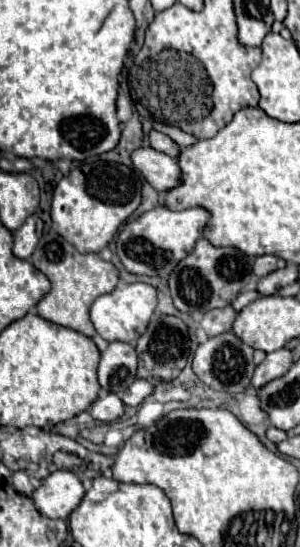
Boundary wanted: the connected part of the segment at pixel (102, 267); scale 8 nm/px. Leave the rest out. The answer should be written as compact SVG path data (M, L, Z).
M47 232L33 256L31 256L31 264L43 272L49 282L51 282L51 290L39 300L37 304L37 314L53 324L77 330L89 338L95 336L95 328L89 320L89 306L93 304L93 300L101 294L107 294L115 288L115 284L119 282L117 270L111 262L105 262L99 258L99 254L79 254L69 242L65 242L57 232Z

